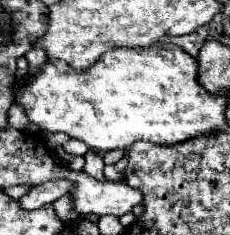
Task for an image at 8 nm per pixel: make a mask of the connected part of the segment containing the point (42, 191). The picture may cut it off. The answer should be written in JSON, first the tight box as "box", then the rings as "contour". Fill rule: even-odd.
{"box":[18,181,70,211],"contour":[[[50,181],[46,185],[38,185],[38,187],[30,189],[24,197],[18,199],[18,205],[26,211],[34,211],[34,209],[54,203],[68,191],[70,191],[70,181]]]}

